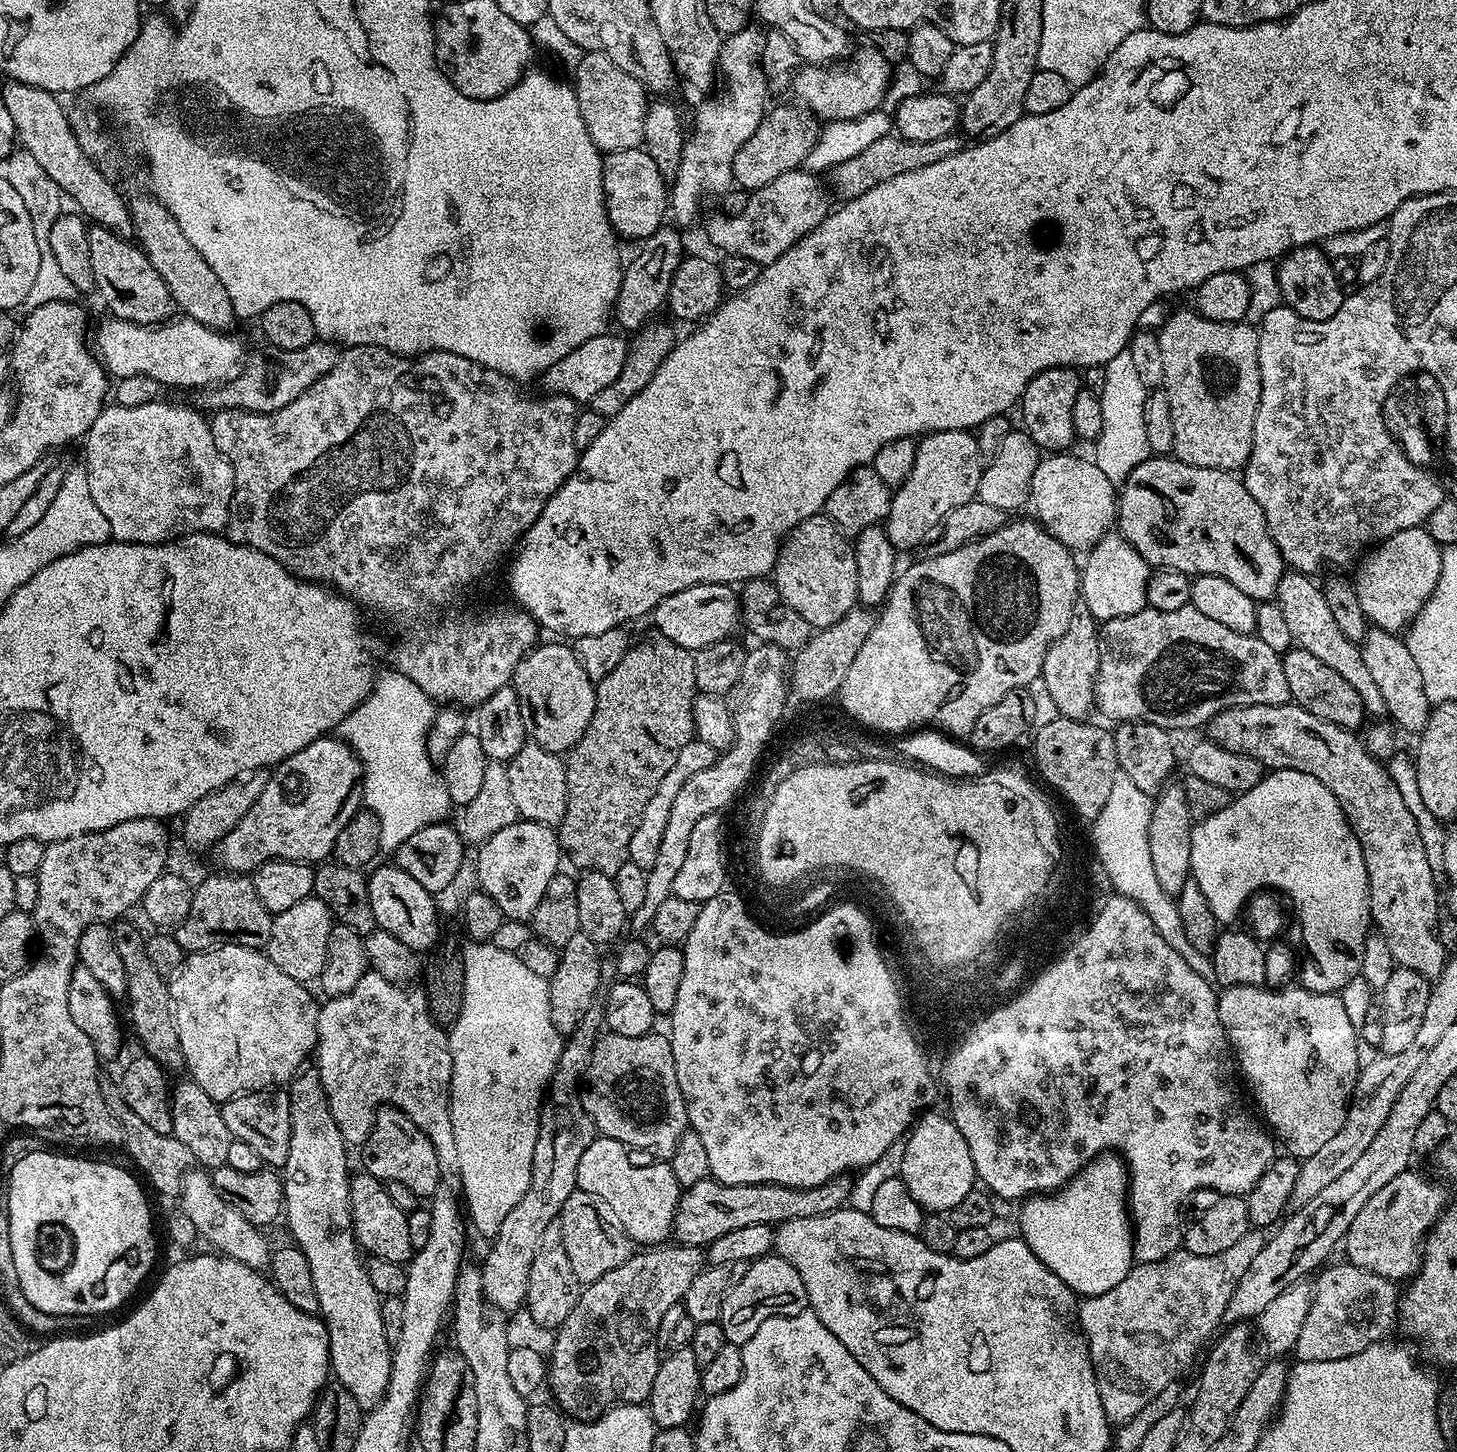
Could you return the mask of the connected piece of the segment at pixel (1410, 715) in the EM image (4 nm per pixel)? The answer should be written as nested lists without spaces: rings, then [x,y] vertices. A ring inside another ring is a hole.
[[[1372,626],[1360,644],[1360,653],[1366,670],[1370,670],[1378,691],[1382,693],[1382,700],[1386,702],[1387,715],[1391,723],[1401,733],[1423,732],[1428,721],[1430,705],[1426,698],[1426,686],[1422,686],[1422,674],[1418,671],[1418,665],[1414,663],[1407,643],[1397,633]]]

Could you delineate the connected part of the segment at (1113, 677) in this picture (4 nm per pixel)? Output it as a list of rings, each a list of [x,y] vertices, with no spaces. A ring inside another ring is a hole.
[[[1145,607],[1138,614],[1130,614],[1122,618],[1103,621],[1100,633],[1100,665],[1096,675],[1096,703],[1095,707],[1100,708],[1104,716],[1109,716],[1112,722],[1127,722],[1130,720],[1145,720],[1159,728],[1177,730],[1176,728],[1196,728],[1207,725],[1208,721],[1214,719],[1222,710],[1233,708],[1234,706],[1246,706],[1247,704],[1269,704],[1278,706],[1287,704],[1292,700],[1290,685],[1286,682],[1286,670],[1282,670],[1281,653],[1270,650],[1266,642],[1255,634],[1230,630],[1230,626],[1222,626],[1222,622],[1214,622],[1211,618],[1206,618],[1194,607],[1183,608],[1182,610],[1154,610]]]

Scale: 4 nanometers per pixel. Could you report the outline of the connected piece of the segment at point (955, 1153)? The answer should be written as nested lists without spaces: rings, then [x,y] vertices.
[[[943,1111],[927,1112],[915,1121],[914,1127],[907,1133],[904,1152],[900,1155],[899,1177],[906,1182],[906,1190],[914,1194],[914,1202],[918,1202],[925,1213],[948,1214],[977,1187],[978,1177],[974,1170],[974,1158],[970,1158],[970,1146],[966,1146],[966,1138],[962,1138],[951,1115]]]

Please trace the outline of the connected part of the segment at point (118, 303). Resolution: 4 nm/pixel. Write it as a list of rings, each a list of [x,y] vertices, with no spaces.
[[[92,226],[88,229],[90,266],[94,266],[94,282],[98,296],[104,299],[111,315],[118,320],[135,324],[163,324],[173,315],[172,295],[162,282],[158,270],[150,262],[143,248],[123,236],[116,236],[109,228]]]

